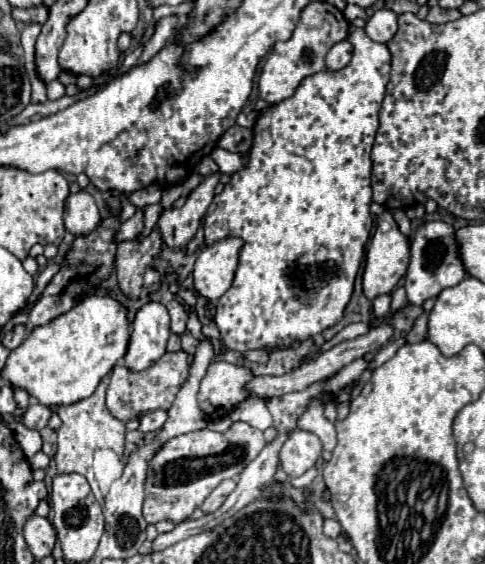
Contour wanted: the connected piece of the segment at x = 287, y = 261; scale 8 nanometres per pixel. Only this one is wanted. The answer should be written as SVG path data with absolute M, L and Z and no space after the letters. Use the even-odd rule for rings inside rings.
M349 24L347 40L353 46L351 62L341 70L321 70L307 76L295 94L259 112L253 126L253 144L247 164L231 174L229 184L205 212L203 230L207 246L237 236L243 240L231 288L215 302L215 324L227 350L273 350L335 326L351 300L371 218L371 146L379 128L379 108L391 72L387 44L373 42L363 28Z

